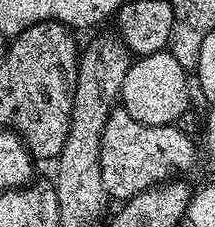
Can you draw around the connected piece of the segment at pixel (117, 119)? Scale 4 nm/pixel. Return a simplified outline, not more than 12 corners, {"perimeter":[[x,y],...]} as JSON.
{"perimeter":[[115,108],[100,144],[103,187],[126,200],[178,179],[163,146],[189,146],[178,125],[141,124]]}

